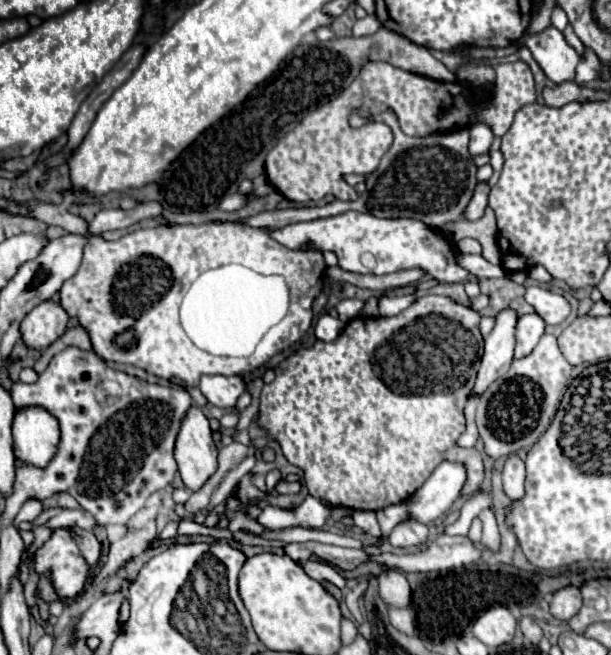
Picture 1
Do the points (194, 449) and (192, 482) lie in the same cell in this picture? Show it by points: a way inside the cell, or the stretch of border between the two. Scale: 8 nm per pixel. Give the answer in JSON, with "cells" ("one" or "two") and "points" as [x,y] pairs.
{"cells":"one","points":[[185,459]]}

